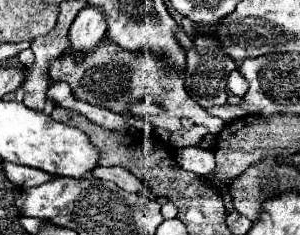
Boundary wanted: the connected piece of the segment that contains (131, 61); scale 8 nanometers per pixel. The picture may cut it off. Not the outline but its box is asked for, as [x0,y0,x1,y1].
[49,37,225,133]

